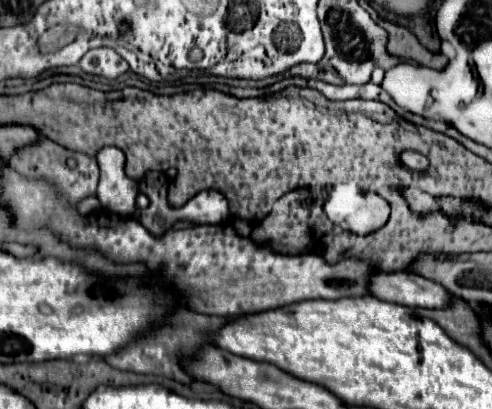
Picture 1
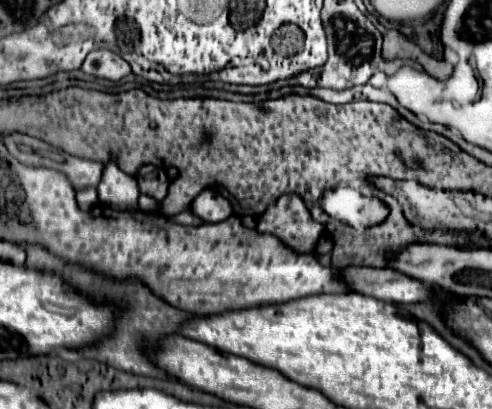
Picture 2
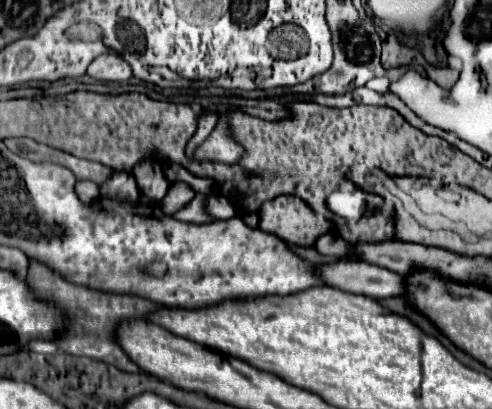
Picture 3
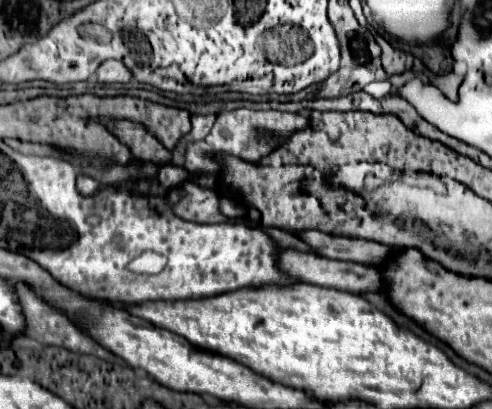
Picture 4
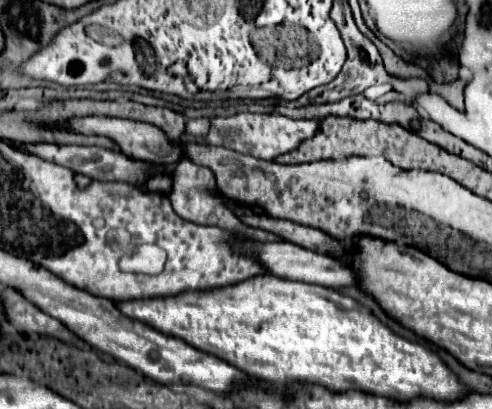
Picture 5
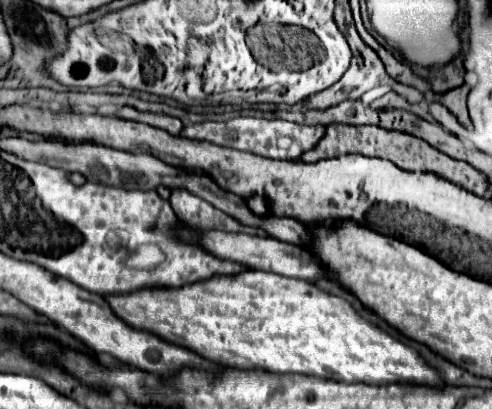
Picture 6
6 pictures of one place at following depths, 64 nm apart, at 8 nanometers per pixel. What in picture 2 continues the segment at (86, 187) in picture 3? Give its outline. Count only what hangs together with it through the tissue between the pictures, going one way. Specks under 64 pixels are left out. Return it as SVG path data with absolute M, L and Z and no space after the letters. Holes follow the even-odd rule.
M88 188L88 190L78 192L78 194L76 194L76 200L78 200L78 208L80 208L80 210L90 210L92 206L98 204L96 190L94 190L94 188Z

